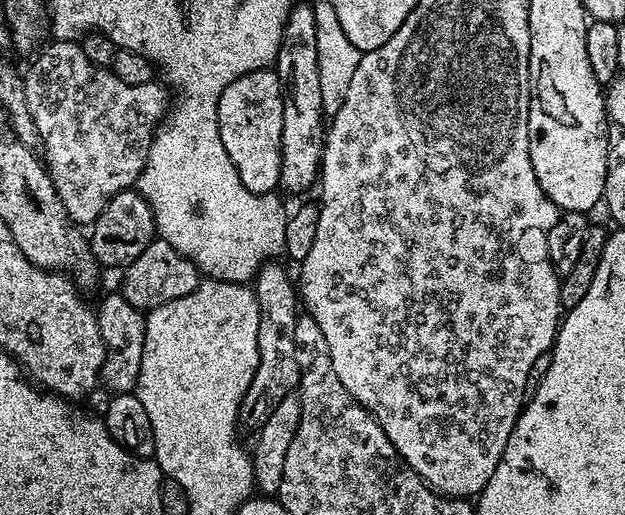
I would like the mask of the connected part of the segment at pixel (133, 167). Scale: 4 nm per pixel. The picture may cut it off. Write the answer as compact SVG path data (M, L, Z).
M78 41L52 43L38 51L36 62L23 74L25 104L29 104L29 116L33 116L39 133L41 154L43 150L47 172L57 188L57 196L61 196L61 204L65 204L65 212L76 224L94 224L117 192L130 190L138 183L155 131L168 113L169 90L155 80L149 84L125 84L110 69L93 64Z

